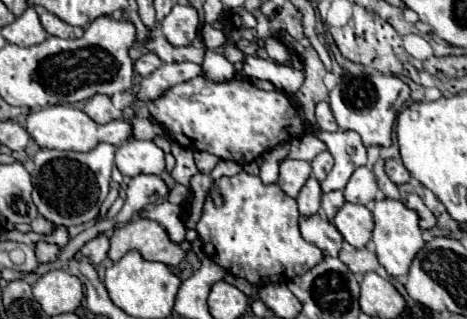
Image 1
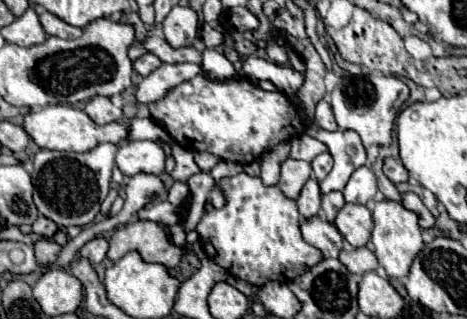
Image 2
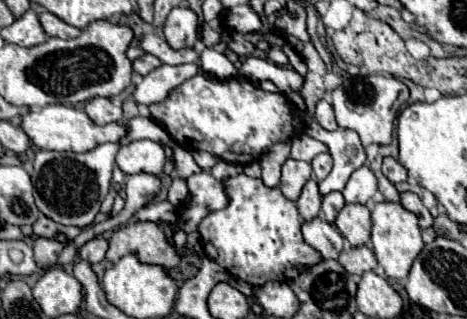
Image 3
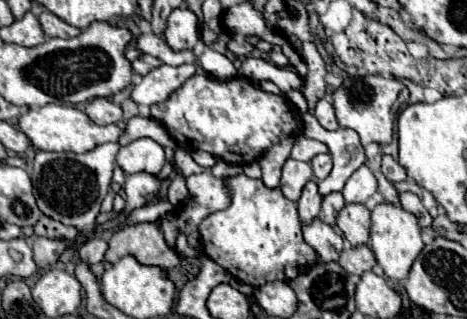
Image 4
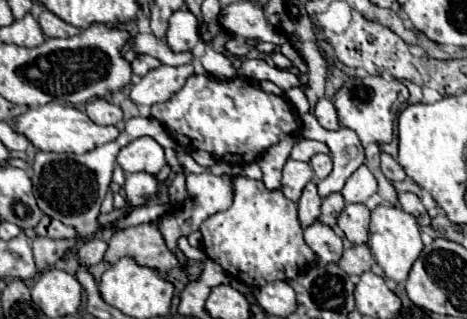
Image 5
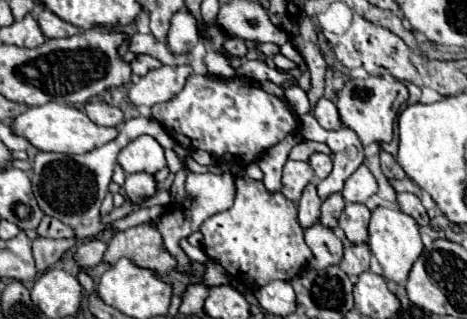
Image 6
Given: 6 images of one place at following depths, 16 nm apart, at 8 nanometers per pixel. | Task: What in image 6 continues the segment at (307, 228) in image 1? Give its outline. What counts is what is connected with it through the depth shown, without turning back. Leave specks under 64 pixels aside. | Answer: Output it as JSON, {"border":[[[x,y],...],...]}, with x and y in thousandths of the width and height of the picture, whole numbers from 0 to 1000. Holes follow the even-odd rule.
{"border":[[[677,696],[668,715],[651,721],[655,765],[672,790],[672,815],[664,821],[668,840],[698,840],[707,828],[724,828],[732,809],[732,752],[715,734],[711,715]]]}

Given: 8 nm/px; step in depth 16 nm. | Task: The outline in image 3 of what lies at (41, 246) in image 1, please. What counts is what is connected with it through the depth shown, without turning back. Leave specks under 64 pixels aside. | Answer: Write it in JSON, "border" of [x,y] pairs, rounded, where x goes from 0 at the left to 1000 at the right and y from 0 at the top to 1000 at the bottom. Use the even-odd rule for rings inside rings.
{"border":[[[77,746],[73,752],[73,809],[81,821],[86,840],[103,840],[111,828],[120,828],[124,796],[133,790],[137,765],[120,759],[120,752],[103,752],[103,746]]]}

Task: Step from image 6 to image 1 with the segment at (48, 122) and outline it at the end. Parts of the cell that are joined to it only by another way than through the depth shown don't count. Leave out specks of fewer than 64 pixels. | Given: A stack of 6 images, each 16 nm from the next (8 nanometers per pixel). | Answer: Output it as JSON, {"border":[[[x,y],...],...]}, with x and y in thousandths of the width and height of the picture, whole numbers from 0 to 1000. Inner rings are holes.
{"border":[[[103,332],[86,351],[69,351],[56,370],[56,408],[90,464],[120,464],[120,470],[163,470],[188,476],[206,464],[214,445],[231,445],[240,458],[257,458],[261,445],[283,433],[283,382],[253,370],[231,389],[206,389],[193,364],[158,332]]]}

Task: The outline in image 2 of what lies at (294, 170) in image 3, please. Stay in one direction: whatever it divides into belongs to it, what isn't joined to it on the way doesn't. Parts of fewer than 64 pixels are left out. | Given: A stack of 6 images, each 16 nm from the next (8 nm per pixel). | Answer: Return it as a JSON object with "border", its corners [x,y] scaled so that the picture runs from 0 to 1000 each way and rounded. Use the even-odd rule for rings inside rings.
{"border":[[[608,502],[604,527],[600,527],[600,596],[617,614],[617,621],[638,621],[647,583],[655,577],[655,564],[668,545],[668,520],[651,502]]]}

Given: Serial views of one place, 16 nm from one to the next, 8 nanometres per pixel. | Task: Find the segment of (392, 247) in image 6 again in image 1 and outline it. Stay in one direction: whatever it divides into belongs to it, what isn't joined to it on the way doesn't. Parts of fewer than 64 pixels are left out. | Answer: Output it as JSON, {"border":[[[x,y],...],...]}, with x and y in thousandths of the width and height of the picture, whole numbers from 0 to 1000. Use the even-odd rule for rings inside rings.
{"border":[[[805,627],[801,639],[801,727],[797,727],[797,759],[805,771],[805,803],[814,828],[827,840],[835,865],[865,865],[882,828],[882,809],[891,790],[908,771],[904,746],[904,715],[899,715],[899,683],[887,658],[878,658],[861,627]]]}

